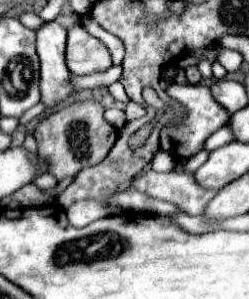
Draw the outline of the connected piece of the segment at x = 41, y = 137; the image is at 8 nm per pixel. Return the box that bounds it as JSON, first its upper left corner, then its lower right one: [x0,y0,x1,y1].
[34,101,118,181]

